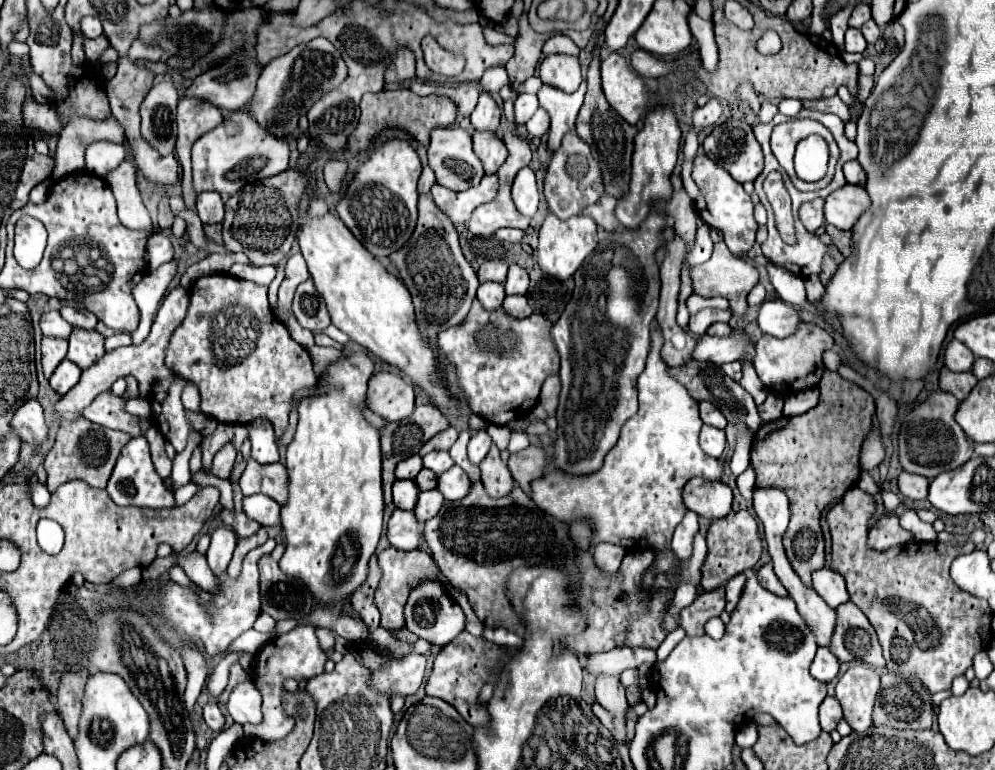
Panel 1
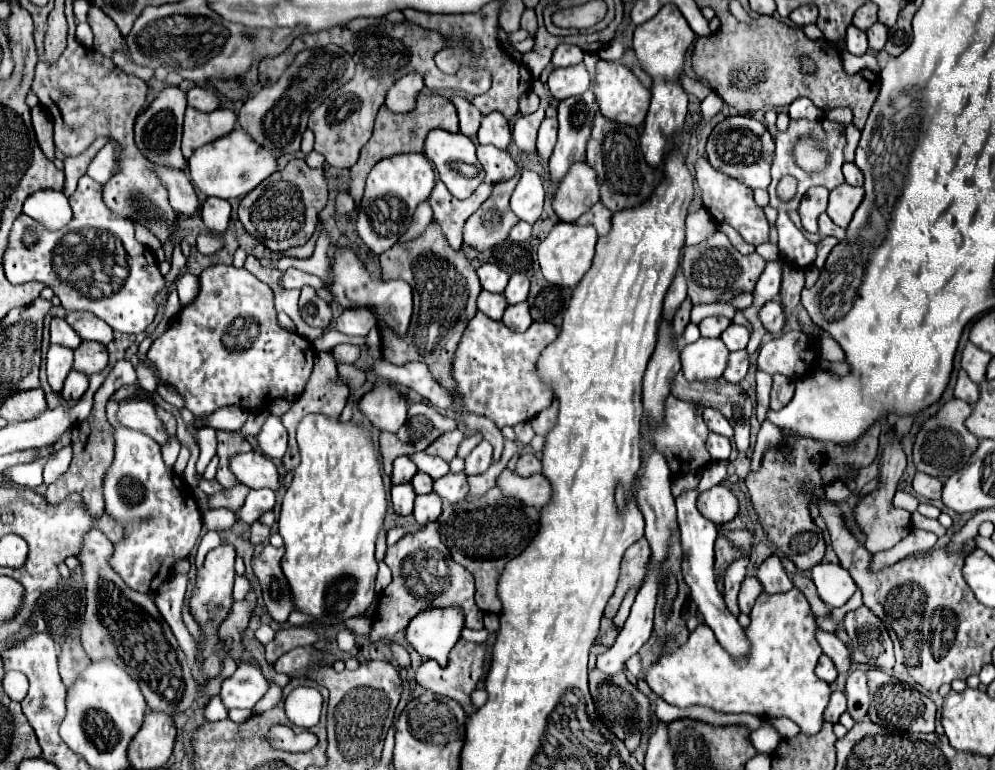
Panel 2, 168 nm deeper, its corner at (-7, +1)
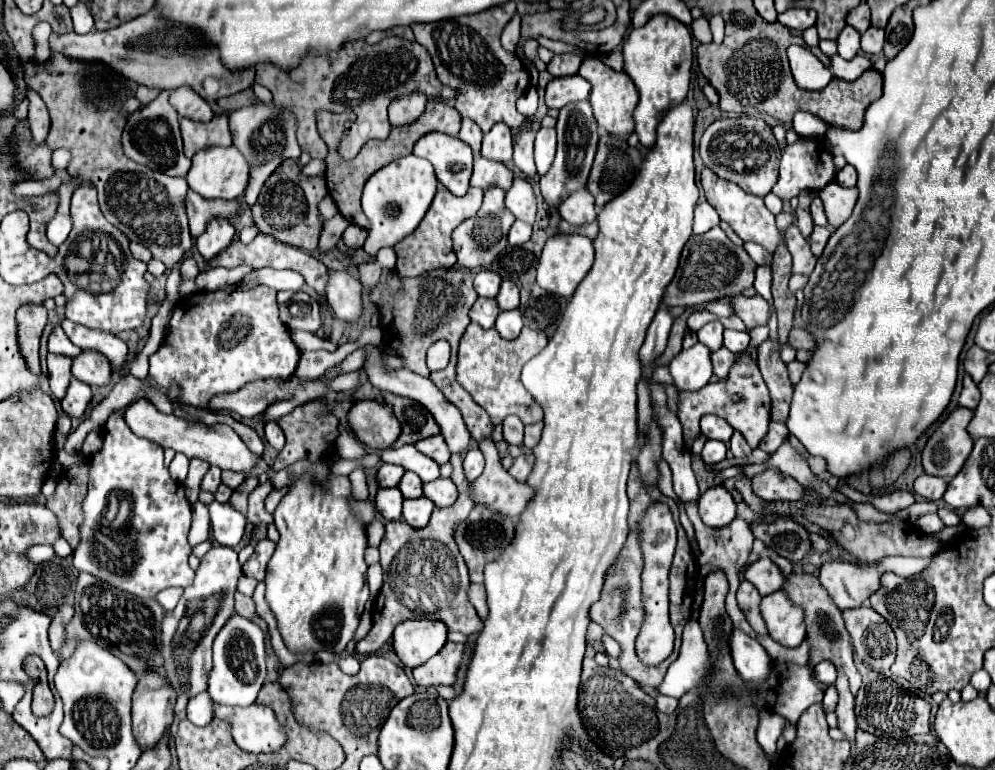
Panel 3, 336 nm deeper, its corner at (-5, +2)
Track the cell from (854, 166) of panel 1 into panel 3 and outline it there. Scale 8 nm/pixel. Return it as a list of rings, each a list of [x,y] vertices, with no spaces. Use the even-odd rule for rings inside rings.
[[[845,166],[843,170],[839,170],[835,174],[835,182],[841,184],[841,186],[847,186],[847,188],[855,186],[857,184],[857,172],[855,172],[855,168],[853,166]]]

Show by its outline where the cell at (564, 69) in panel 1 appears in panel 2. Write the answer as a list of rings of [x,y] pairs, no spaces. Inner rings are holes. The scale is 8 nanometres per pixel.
[[[583,63],[579,65],[571,65],[571,67],[559,67],[553,69],[549,75],[549,91],[551,95],[561,101],[565,97],[573,97],[573,95],[581,95],[585,93],[585,89],[589,87],[591,79],[589,73],[585,69]]]

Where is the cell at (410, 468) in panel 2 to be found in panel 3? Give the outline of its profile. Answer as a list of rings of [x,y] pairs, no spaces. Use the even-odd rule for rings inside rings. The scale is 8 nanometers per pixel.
[[[381,464],[381,468],[377,470],[377,484],[381,488],[393,488],[399,484],[401,476],[405,474],[403,468],[393,466],[393,464]]]

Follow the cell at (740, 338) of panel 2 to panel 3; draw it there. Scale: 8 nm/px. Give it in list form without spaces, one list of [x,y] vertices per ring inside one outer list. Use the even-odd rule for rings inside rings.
[[[725,330],[725,342],[723,346],[727,346],[731,352],[739,354],[749,346],[749,332],[737,332],[737,330]]]

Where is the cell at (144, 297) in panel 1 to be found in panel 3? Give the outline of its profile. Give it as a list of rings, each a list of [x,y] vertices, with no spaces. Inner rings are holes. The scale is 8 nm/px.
[[[227,114],[213,116],[209,122],[193,122],[181,118],[181,136],[185,146],[185,156],[193,158],[195,152],[209,146],[231,146],[231,132]]]

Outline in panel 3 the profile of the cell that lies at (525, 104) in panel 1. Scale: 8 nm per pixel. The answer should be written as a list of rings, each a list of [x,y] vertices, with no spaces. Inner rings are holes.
[[[525,126],[519,132],[519,138],[515,142],[515,154],[513,154],[515,166],[523,172],[523,176],[527,180],[535,178],[535,174],[537,174],[535,162],[533,162],[533,140],[535,140],[535,130],[531,130],[529,126]]]

